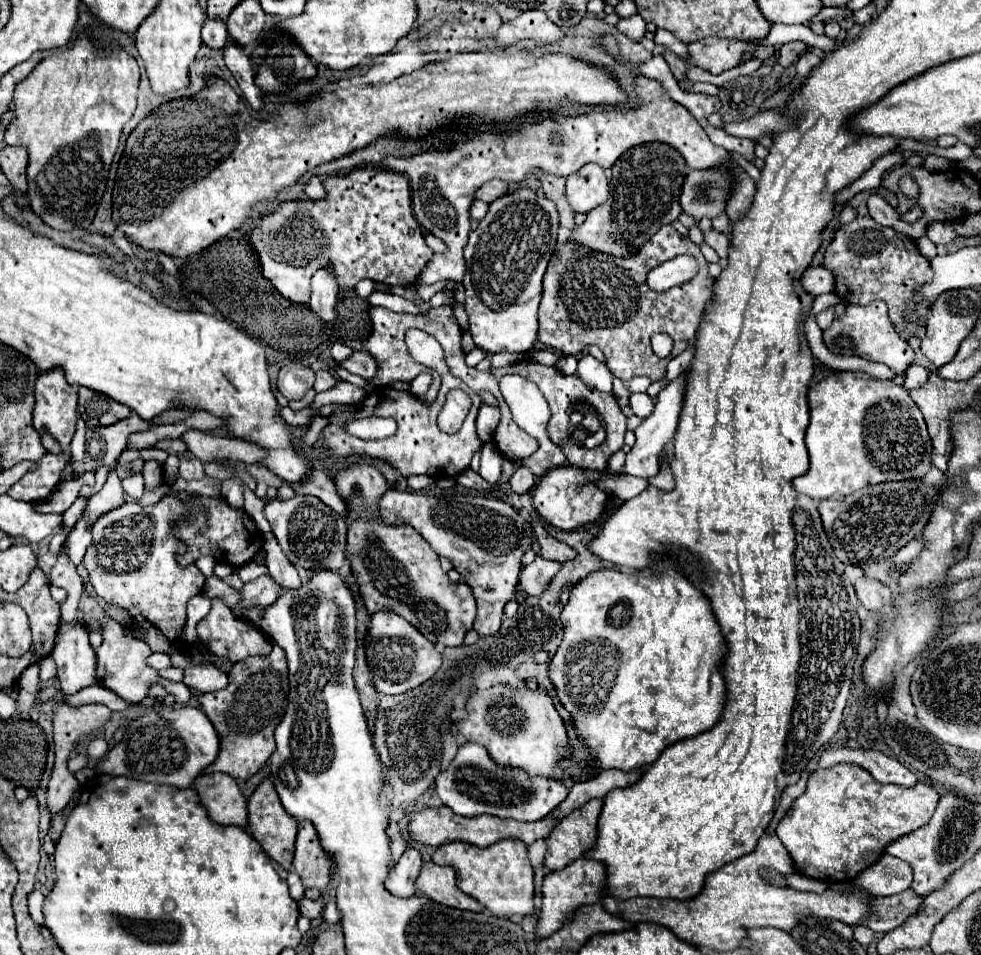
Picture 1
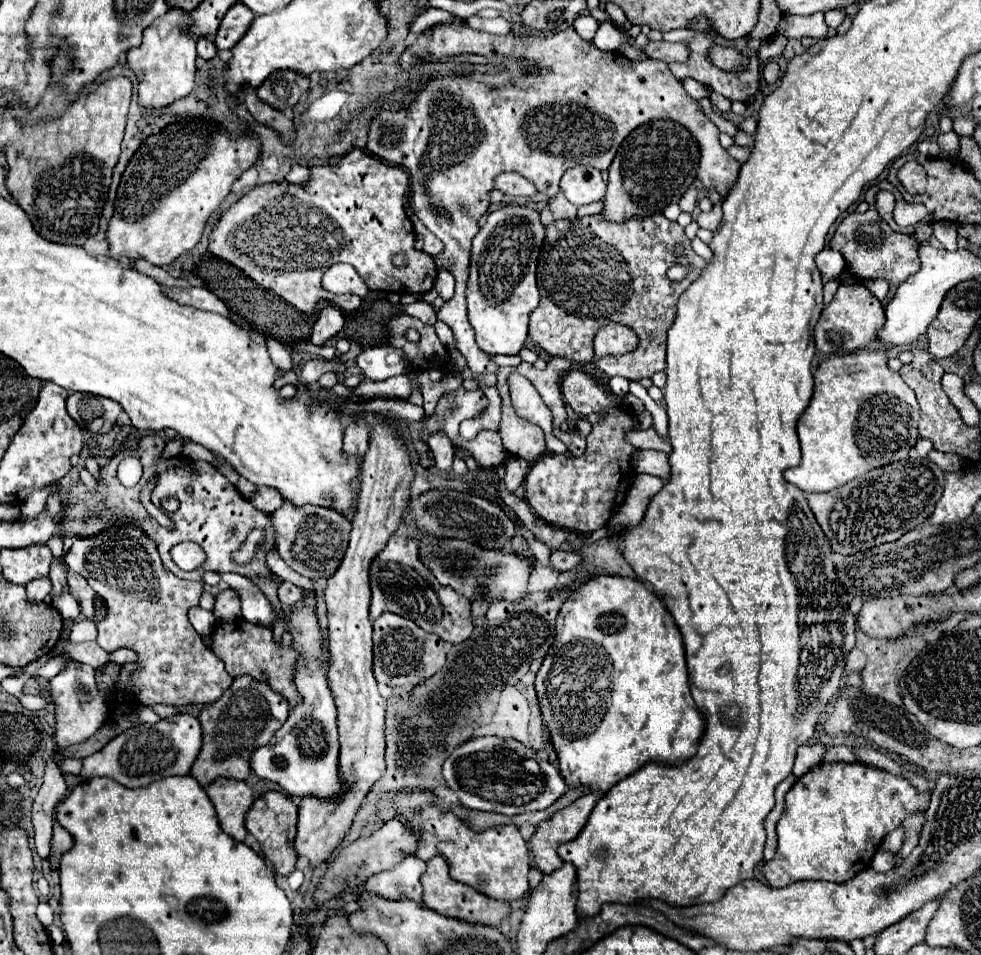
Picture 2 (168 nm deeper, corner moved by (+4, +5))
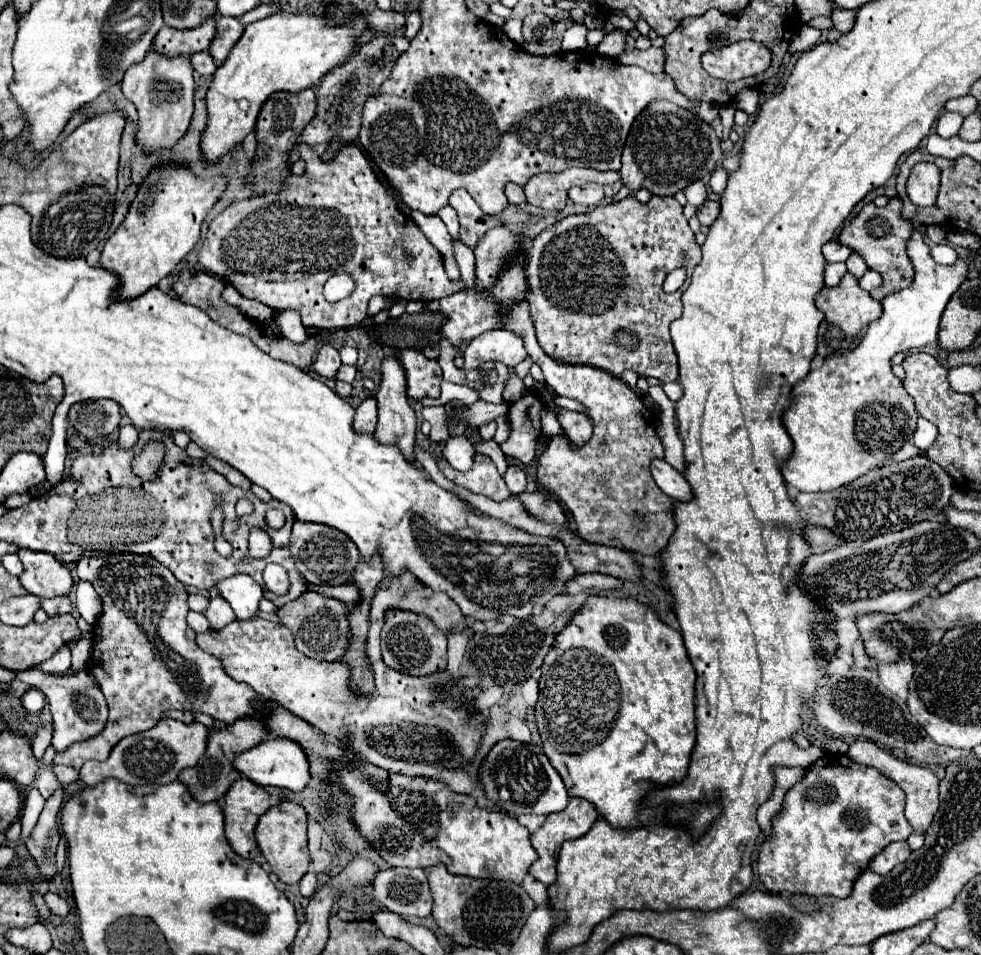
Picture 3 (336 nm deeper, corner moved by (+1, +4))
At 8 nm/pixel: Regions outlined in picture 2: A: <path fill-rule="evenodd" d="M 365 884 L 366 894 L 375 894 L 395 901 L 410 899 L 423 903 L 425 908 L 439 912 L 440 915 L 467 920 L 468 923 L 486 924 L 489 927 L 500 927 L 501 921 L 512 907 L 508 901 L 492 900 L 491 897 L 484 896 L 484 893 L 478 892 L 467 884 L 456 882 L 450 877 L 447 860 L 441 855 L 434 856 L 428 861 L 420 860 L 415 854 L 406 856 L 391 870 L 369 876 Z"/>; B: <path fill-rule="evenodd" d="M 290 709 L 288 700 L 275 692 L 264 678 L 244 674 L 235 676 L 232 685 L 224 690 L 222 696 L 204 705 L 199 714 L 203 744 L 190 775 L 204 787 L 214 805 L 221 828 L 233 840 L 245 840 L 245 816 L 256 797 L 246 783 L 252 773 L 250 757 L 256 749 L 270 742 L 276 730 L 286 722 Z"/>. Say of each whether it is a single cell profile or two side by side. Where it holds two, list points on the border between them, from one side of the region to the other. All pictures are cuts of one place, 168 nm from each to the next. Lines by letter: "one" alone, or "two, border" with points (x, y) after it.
A: two, border (427, 861), (426, 867), (419, 878), (422, 889), (422, 902)
B: two, border (245, 782), (235, 777), (222, 775), (215, 777), (204, 787)

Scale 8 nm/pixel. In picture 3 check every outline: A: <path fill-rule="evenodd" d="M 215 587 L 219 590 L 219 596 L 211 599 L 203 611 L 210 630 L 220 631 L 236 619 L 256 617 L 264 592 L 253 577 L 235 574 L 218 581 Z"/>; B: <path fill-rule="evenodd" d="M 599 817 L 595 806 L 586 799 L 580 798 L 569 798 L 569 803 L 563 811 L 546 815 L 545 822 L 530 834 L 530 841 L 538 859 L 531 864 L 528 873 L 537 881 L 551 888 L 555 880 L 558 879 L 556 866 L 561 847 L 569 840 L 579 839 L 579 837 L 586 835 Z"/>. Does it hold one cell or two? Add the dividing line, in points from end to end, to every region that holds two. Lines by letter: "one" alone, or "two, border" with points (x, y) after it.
A: two, border (219, 596), (232, 608), (236, 618)
B: one

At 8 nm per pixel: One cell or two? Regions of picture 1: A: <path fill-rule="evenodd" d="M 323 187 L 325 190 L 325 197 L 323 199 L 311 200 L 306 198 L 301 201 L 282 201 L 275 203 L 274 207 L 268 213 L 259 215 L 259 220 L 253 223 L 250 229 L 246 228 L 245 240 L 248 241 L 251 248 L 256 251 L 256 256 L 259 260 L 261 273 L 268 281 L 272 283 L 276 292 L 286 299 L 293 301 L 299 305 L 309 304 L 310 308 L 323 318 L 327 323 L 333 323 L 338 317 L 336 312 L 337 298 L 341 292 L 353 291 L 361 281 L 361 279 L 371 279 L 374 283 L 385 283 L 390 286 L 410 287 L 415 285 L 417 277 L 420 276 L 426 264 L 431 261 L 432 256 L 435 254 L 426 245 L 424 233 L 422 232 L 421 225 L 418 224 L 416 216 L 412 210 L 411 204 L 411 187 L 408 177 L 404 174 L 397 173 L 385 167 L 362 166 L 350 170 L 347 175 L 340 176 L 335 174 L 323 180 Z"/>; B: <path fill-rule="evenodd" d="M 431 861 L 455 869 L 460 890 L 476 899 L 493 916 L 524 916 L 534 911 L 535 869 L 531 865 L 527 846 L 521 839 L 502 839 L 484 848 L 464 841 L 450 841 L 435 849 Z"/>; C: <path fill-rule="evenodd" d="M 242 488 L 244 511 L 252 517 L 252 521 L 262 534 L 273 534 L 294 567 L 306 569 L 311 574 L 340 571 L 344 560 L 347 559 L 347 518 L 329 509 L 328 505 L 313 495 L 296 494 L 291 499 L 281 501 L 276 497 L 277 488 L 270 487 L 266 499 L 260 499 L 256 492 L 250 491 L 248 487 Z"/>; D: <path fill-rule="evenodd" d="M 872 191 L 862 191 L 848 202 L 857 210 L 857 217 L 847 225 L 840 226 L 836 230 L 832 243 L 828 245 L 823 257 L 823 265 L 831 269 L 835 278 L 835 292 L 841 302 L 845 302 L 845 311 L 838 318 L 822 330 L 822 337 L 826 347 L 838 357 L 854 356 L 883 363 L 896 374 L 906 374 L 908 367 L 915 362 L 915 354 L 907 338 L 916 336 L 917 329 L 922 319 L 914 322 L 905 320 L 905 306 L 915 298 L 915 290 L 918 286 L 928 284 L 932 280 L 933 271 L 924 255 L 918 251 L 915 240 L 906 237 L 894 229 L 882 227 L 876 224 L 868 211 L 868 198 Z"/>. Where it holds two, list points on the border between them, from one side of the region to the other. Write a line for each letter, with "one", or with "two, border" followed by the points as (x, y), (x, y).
A: two, border (340, 292), (336, 287), (332, 274), (326, 267), (323, 267), (310, 277), (309, 303)
B: one
C: two, border (276, 498), (270, 500), (262, 509), (266, 520), (271, 526), (271, 531)
D: two, border (845, 303), (867, 304), (874, 299), (880, 299), (887, 308), (889, 320), (906, 338)

